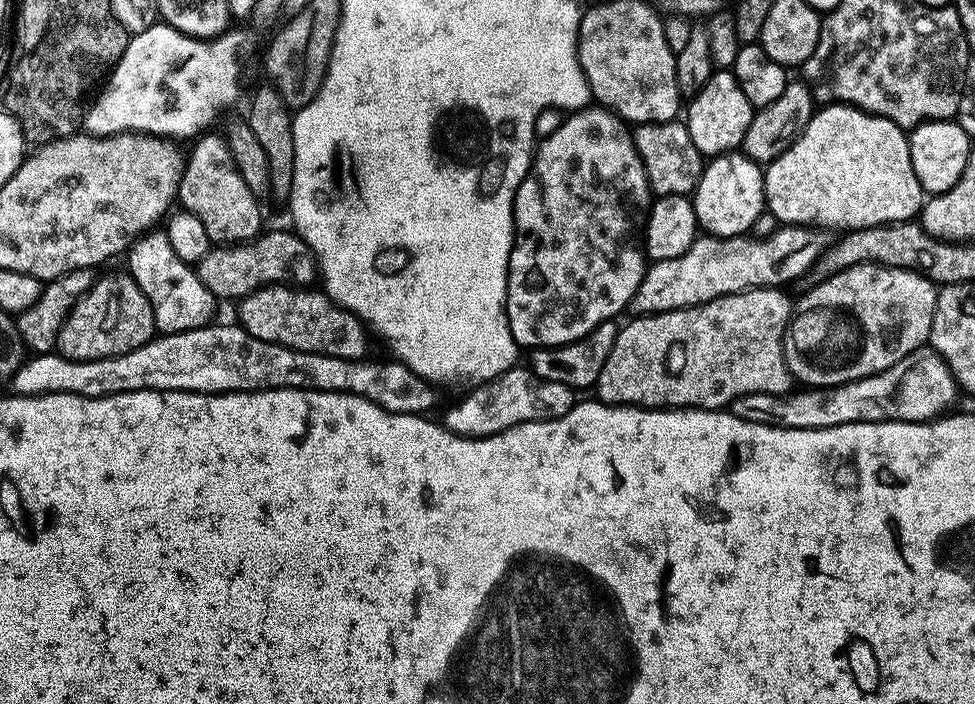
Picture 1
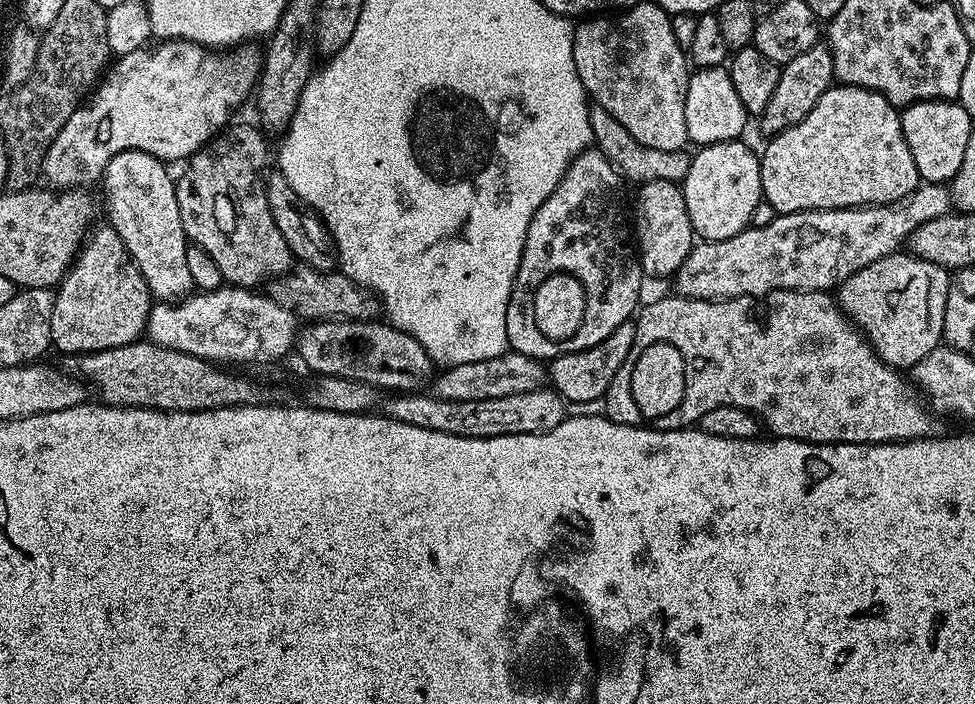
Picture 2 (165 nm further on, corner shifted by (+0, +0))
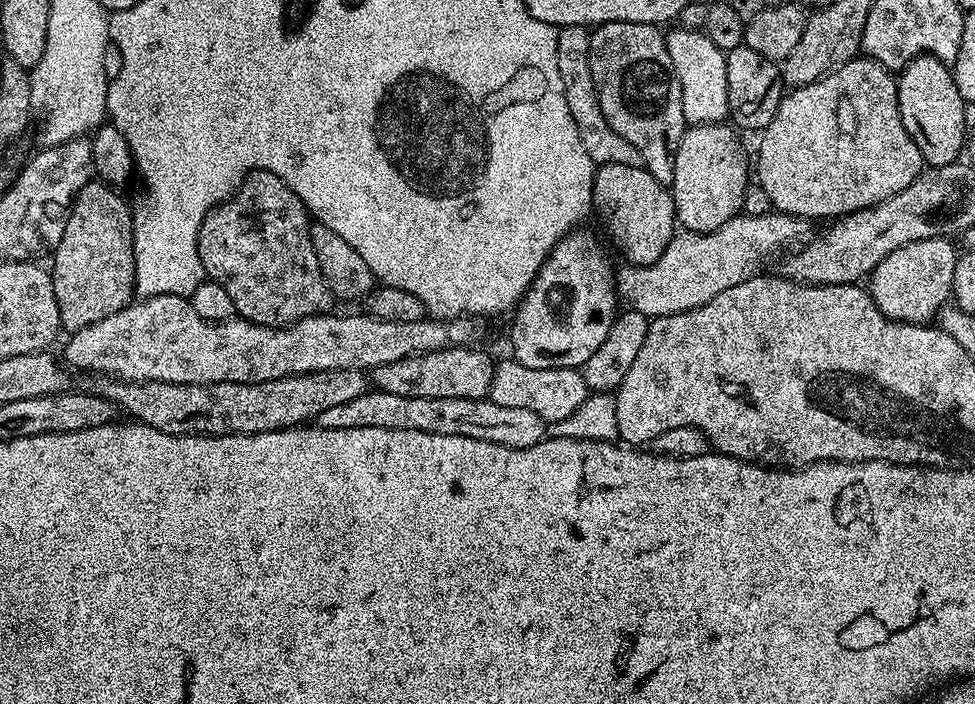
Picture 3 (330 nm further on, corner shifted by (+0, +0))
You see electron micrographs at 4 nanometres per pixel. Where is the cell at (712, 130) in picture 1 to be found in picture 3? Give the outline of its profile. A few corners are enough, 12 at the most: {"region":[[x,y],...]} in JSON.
{"region":[[705,32],[665,35],[685,125],[729,119],[726,53]]}

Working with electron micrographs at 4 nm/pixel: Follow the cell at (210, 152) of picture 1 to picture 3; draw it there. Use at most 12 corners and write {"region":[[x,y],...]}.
{"region":[[249,172],[198,234],[236,316],[284,328],[327,313],[310,213]]}

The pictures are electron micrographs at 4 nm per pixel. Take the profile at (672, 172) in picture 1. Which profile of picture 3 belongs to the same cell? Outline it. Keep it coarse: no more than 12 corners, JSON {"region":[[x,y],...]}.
{"region":[[558,31],[570,118],[597,166],[641,166],[614,134],[590,74],[591,31]]}

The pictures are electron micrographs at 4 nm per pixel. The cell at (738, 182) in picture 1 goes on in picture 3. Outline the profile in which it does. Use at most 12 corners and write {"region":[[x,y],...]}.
{"region":[[694,124],[670,186],[681,229],[741,215],[750,183],[737,129]]}

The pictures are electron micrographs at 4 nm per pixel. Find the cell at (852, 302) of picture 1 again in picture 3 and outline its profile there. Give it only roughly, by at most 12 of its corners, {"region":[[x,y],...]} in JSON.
{"region":[[943,236],[882,258],[872,300],[903,324],[935,321],[953,299],[958,248]]}

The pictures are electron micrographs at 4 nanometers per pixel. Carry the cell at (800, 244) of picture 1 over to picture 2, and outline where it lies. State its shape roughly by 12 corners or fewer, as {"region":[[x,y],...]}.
{"region":[[896,204],[809,208],[700,242],[687,300],[828,292],[953,211]]}

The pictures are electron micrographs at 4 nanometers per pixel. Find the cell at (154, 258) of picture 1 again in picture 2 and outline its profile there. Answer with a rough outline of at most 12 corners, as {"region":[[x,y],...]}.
{"region":[[119,152],[104,167],[107,223],[152,299],[193,295],[176,180]]}

